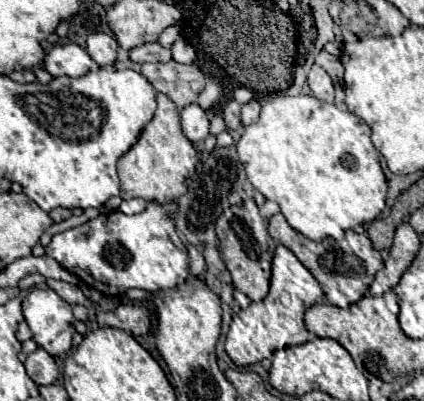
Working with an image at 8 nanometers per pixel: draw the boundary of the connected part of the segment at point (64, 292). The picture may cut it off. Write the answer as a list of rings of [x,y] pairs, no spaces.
[[[48,279],[48,287],[54,289],[64,301],[68,301],[70,305],[88,305],[86,295],[80,291],[80,287],[72,285],[72,283],[64,283],[64,281],[54,281]]]

